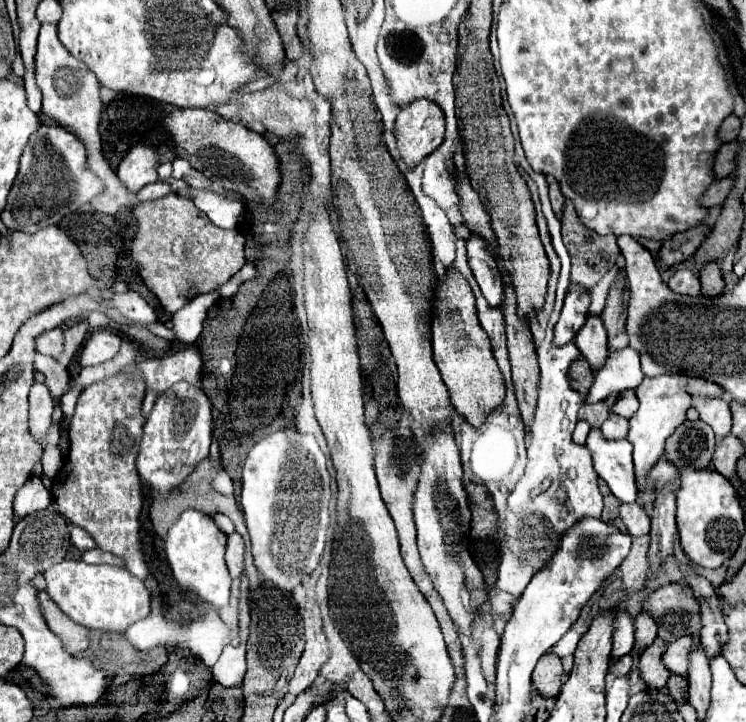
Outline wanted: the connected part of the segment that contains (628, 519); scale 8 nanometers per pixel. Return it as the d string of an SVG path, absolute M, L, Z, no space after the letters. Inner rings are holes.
M622 503L620 505L620 517L624 521L624 525L628 527L628 533L632 537L640 537L646 535L650 531L650 519L644 511L644 507L640 503Z

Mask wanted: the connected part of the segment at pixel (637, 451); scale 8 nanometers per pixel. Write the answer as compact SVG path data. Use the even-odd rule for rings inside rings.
M660 375L660 377L644 377L640 387L634 391L640 407L638 411L630 417L630 433L628 441L634 445L634 473L636 473L636 483L638 483L638 493L644 493L650 489L650 479L648 473L658 463L664 451L666 439L672 435L672 431L684 423L686 411L692 405L692 397L684 389L684 379L682 375Z

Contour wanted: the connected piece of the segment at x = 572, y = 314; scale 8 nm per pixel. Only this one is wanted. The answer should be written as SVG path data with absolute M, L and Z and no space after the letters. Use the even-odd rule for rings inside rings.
M570 287L562 313L560 313L560 319L554 327L554 345L556 347L562 347L576 337L576 333L580 331L580 327L584 325L584 321L588 317L586 315L588 305L590 305L590 297L588 297L586 289Z

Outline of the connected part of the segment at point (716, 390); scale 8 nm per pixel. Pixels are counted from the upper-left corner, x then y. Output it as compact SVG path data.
M690 379L688 381L688 393L690 395L702 395L702 397L720 397L724 391L716 383L704 381L704 379Z

